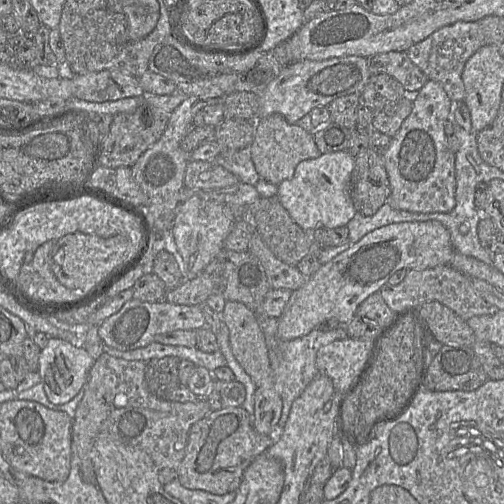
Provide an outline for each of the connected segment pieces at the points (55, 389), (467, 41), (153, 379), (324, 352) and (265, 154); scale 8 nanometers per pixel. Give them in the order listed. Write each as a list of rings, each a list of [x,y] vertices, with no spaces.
[[[49,338],[41,349],[38,373],[48,400],[54,405],[63,405],[71,401],[88,380],[88,373],[95,360],[83,347],[76,347],[58,338]]]
[[[458,21],[438,29],[426,39],[412,45],[406,53],[427,78],[440,83],[449,98],[457,104],[463,103],[465,97],[462,80],[465,64],[484,45],[484,35],[480,30],[478,21]]]
[[[167,356],[145,362],[145,382],[151,394],[165,399],[168,393],[180,386],[178,378],[180,360],[178,357]]]
[[[347,337],[321,347],[316,354],[318,373],[329,377],[340,393],[364,368],[374,341]]]
[[[272,114],[255,121],[254,139],[249,151],[260,178],[274,185],[290,179],[301,161],[315,159],[322,155],[310,132],[305,131],[297,124],[289,124],[279,114]]]

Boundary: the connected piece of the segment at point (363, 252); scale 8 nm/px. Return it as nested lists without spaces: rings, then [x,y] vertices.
[[[436,220],[393,223],[375,229],[331,261],[321,265],[302,287],[292,292],[284,311],[278,318],[277,335],[281,340],[290,341],[309,334],[319,323],[331,318],[337,319],[342,326],[345,326],[356,315],[359,305],[371,294],[379,292],[396,271],[424,270],[449,265],[455,252],[449,231]]]

